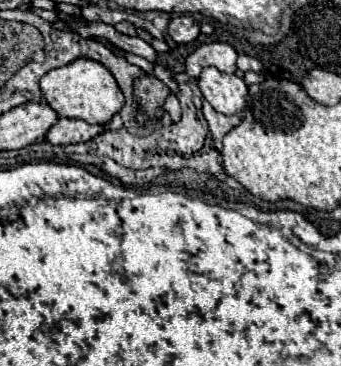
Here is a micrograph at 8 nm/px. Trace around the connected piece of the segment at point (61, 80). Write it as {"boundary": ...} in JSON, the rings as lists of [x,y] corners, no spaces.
{"boundary":[[[79,57],[65,67],[53,69],[41,77],[41,91],[47,103],[61,115],[61,117],[75,117],[87,123],[109,123],[109,119],[121,111],[125,97],[119,89],[113,73],[99,61]]]}

